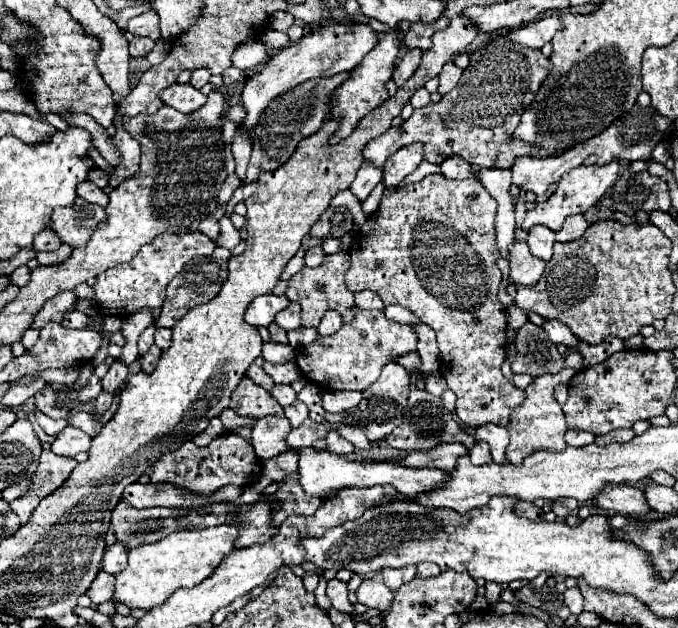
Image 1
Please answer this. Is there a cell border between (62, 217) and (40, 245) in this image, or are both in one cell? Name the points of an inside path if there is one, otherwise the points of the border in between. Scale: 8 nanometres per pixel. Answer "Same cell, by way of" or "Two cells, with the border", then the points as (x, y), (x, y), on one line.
Two cells, with the border (49, 227), (55, 229), (55, 232), (57, 232), (57, 234), (59, 235), (59, 238), (61, 239), (62, 243)

